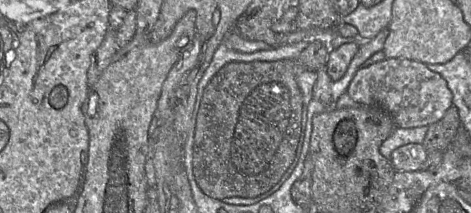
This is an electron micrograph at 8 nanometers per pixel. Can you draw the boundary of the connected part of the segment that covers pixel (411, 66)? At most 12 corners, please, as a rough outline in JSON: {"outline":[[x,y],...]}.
{"outline":[[419,61],[361,67],[346,92],[396,127],[429,126],[452,106],[445,79]]}

